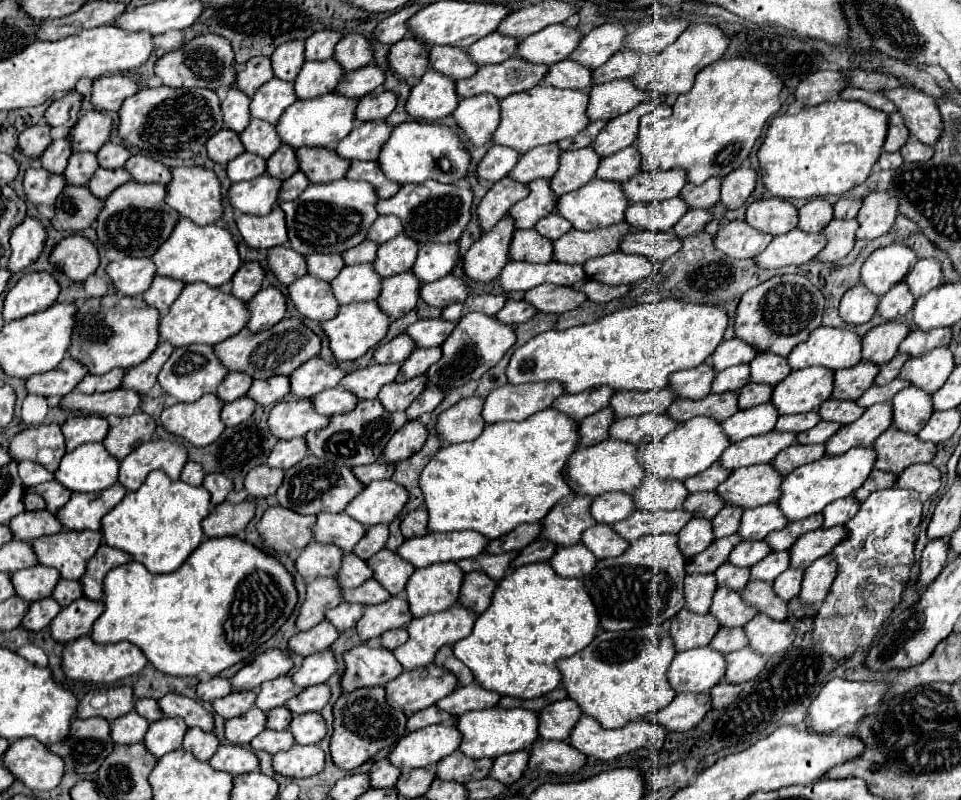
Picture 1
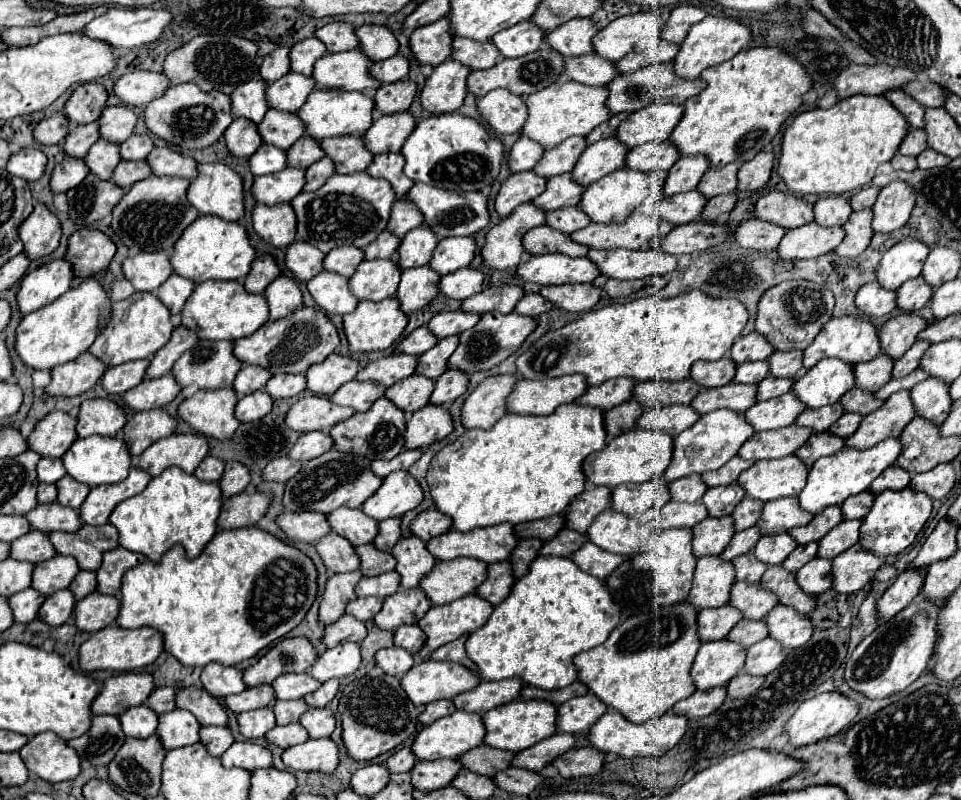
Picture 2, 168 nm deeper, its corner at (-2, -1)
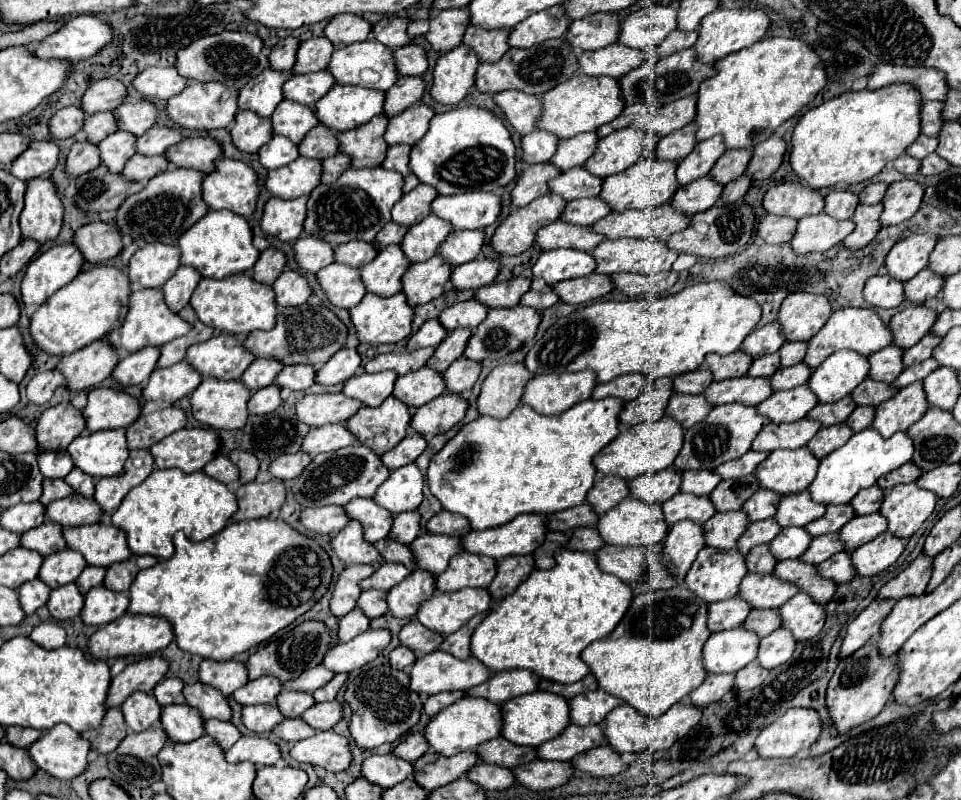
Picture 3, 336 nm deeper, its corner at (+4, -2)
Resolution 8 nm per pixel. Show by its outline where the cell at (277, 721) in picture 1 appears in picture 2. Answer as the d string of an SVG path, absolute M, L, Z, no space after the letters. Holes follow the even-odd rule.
M298 699L298 701L276 701L276 705L274 705L276 723L278 725L296 723L306 709L308 709L308 705L302 699Z

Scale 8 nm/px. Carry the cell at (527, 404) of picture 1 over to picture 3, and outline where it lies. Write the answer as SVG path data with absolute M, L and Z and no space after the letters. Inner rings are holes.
M550 372L528 382L522 402L542 414L560 414L576 402L590 398L594 386L596 372Z

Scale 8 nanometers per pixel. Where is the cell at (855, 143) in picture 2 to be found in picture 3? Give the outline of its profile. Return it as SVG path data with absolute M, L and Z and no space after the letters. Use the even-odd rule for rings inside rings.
M890 84L878 90L844 92L808 110L792 134L790 164L796 176L816 188L852 186L874 178L916 140L916 108L922 96L912 84Z

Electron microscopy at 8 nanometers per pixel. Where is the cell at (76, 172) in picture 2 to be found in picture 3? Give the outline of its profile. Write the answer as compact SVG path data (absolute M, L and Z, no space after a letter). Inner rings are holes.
M88 140L74 142L74 146L68 154L68 160L66 160L66 172L72 176L80 176L80 174L100 166L98 156L100 156L100 150L96 144L92 144Z

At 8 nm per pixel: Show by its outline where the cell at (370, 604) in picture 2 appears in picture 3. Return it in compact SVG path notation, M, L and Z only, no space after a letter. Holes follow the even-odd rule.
M364 590L362 596L360 596L360 600L358 600L358 606L364 610L364 614L366 614L368 618L384 616L384 614L388 614L386 596L388 596L388 592L380 592L380 590Z

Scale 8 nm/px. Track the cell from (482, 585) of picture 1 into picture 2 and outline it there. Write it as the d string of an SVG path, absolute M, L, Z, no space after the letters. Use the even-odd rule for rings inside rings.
M508 561L490 563L488 565L488 577L478 587L476 595L486 599L492 605L498 605L498 603L502 603L508 597L512 583L514 583L514 577L512 577L512 569L510 569Z

